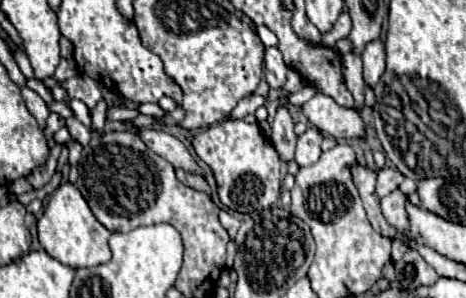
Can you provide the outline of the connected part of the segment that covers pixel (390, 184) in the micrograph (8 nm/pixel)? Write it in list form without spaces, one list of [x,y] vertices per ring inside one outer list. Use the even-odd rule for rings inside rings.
[[[382,168],[378,172],[378,184],[376,184],[376,194],[380,198],[384,198],[386,194],[390,194],[392,190],[396,190],[402,184],[404,176],[400,172],[396,172],[396,168]]]

